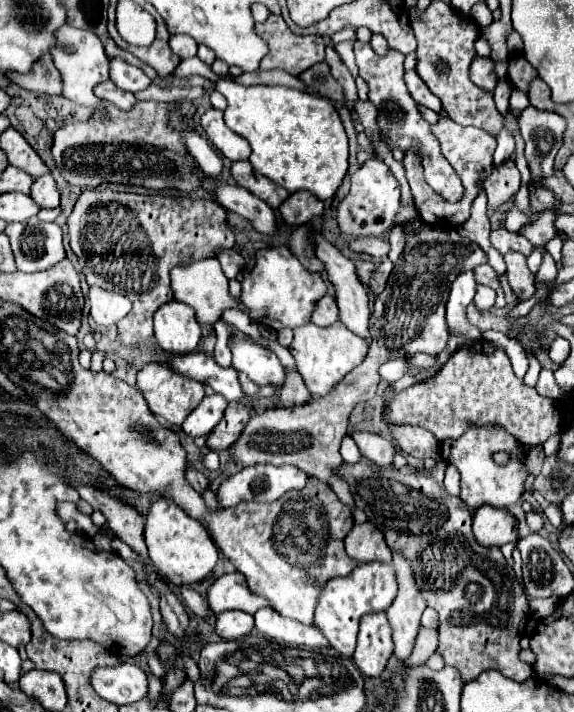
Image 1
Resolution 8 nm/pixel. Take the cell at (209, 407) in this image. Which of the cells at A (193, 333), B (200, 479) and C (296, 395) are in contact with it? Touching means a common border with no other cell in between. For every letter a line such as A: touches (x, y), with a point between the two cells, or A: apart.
A: apart
B: apart
C: apart

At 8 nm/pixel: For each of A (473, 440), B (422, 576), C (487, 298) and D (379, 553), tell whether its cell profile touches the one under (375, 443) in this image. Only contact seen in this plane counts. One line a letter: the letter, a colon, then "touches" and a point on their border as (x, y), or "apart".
A: apart
B: touches (375, 462)
C: apart
D: apart

